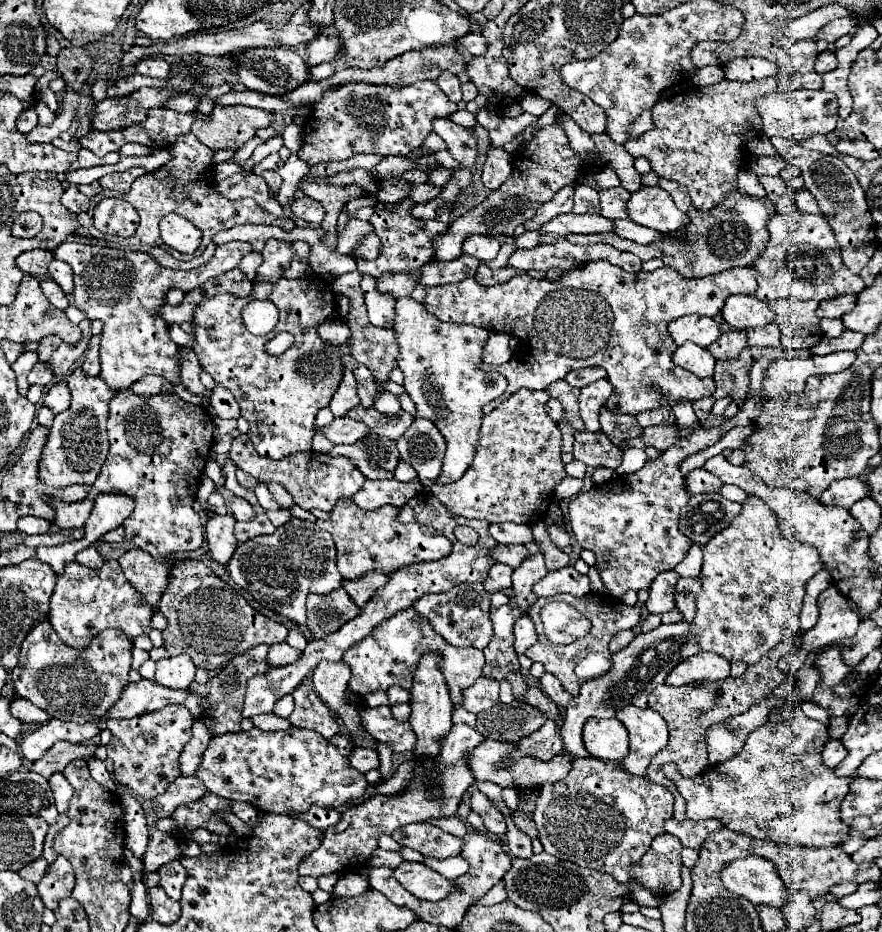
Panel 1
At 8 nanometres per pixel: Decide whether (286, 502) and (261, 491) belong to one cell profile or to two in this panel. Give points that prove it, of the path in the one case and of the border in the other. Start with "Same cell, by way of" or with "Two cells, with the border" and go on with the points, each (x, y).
Two cells, with the border (268, 487), (271, 497), (273, 497), (273, 499), (276, 502), (278, 502), (280, 508)

